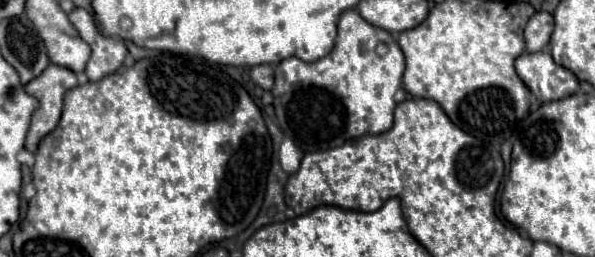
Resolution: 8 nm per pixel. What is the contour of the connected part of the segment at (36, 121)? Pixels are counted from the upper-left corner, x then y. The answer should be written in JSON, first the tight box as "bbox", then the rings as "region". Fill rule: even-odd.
{"bbox":[24,63,76,153],"region":[[[50,63],[42,75],[24,87],[28,95],[38,99],[38,109],[32,113],[30,129],[26,135],[26,151],[34,153],[38,141],[58,125],[64,93],[76,85],[74,71]]]}

